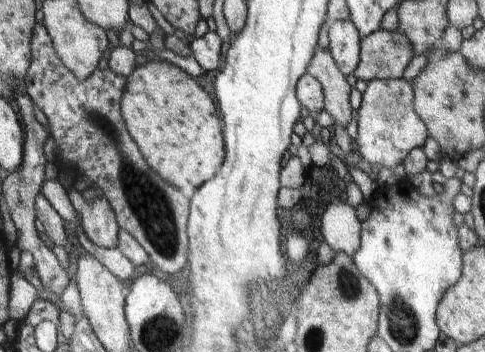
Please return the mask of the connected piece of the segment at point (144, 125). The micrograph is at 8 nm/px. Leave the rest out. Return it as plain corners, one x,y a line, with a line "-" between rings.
164,60
136,66
126,78
120,112
142,158
162,180
184,192
186,188
196,190
218,172
224,160
218,110
198,82
178,66

